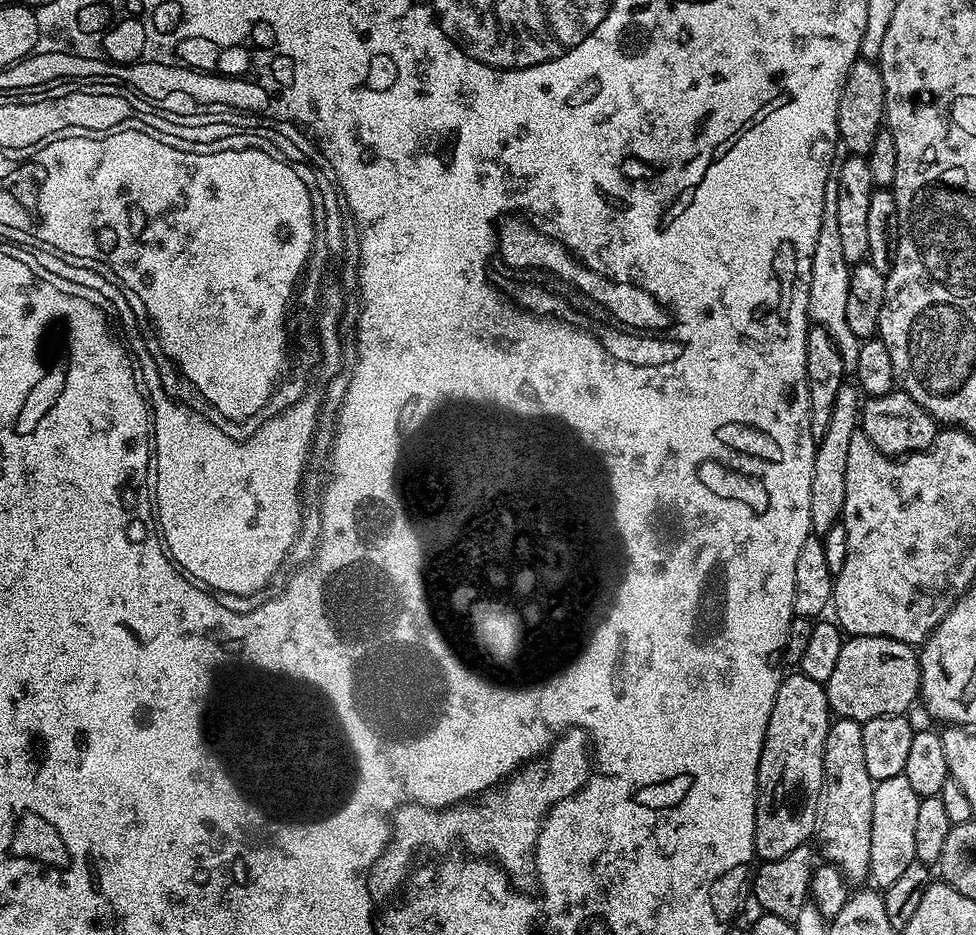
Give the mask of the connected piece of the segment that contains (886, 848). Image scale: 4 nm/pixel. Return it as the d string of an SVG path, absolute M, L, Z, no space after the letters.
M904 775L875 781L875 786L874 814L870 814L870 866L868 867L868 875L871 883L877 889L883 890L894 886L894 882L900 875L909 866L917 863L916 851L914 850L914 822L918 818L921 796L911 788L910 782L906 782Z

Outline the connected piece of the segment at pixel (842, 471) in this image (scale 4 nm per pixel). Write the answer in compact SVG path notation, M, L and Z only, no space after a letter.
M846 382L834 398L834 410L830 410L830 422L818 438L814 454L814 478L810 478L810 518L812 531L823 534L843 517L846 502L846 462L848 461L850 438L858 431L862 411L862 393L855 383Z

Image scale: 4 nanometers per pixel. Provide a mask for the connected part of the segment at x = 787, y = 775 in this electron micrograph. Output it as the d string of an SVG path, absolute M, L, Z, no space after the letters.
M799 670L791 674L793 676L785 675L778 686L758 762L755 855L761 861L782 858L782 854L790 854L790 850L808 844L818 828L818 813L824 790L824 747L830 723L828 696L824 693L824 685L814 682L814 678L806 678Z

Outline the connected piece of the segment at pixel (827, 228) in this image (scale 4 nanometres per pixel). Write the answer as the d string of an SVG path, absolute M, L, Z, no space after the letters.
M835 174L826 178L826 198L822 210L822 226L818 230L818 242L814 242L814 258L810 270L809 317L830 334L842 354L845 373L855 373L858 366L859 338L846 322L846 294L850 294L851 267L842 254L842 234L838 230L838 178Z

